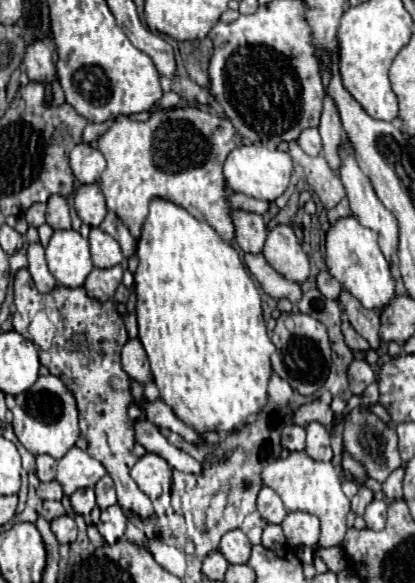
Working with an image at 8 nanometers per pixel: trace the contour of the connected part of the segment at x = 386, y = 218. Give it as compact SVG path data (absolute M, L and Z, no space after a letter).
M344 138L344 142L338 146L338 156L340 156L340 178L342 178L342 184L346 188L346 194L348 194L348 200L350 200L350 208L352 208L352 214L358 218L358 222L370 230L374 230L378 234L378 242L380 242L380 248L384 252L384 256L390 260L392 254L396 252L396 236L398 236L398 226L396 226L396 220L394 216L384 208L384 204L376 198L376 192L368 180L366 174L362 174L362 170L358 168L356 160L354 160L354 154L352 154L352 146L350 142Z

